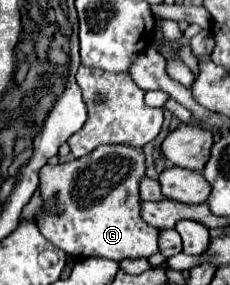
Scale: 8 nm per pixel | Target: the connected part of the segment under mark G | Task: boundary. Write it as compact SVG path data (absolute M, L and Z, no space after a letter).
M103 144L83 158L75 158L57 166L43 166L39 192L45 206L35 218L39 232L49 238L51 244L55 244L73 258L103 256L121 262L125 258L149 258L151 254L157 254L159 230L149 226L141 216L139 182L141 178L145 178L145 170L147 166L143 150L129 144Z

